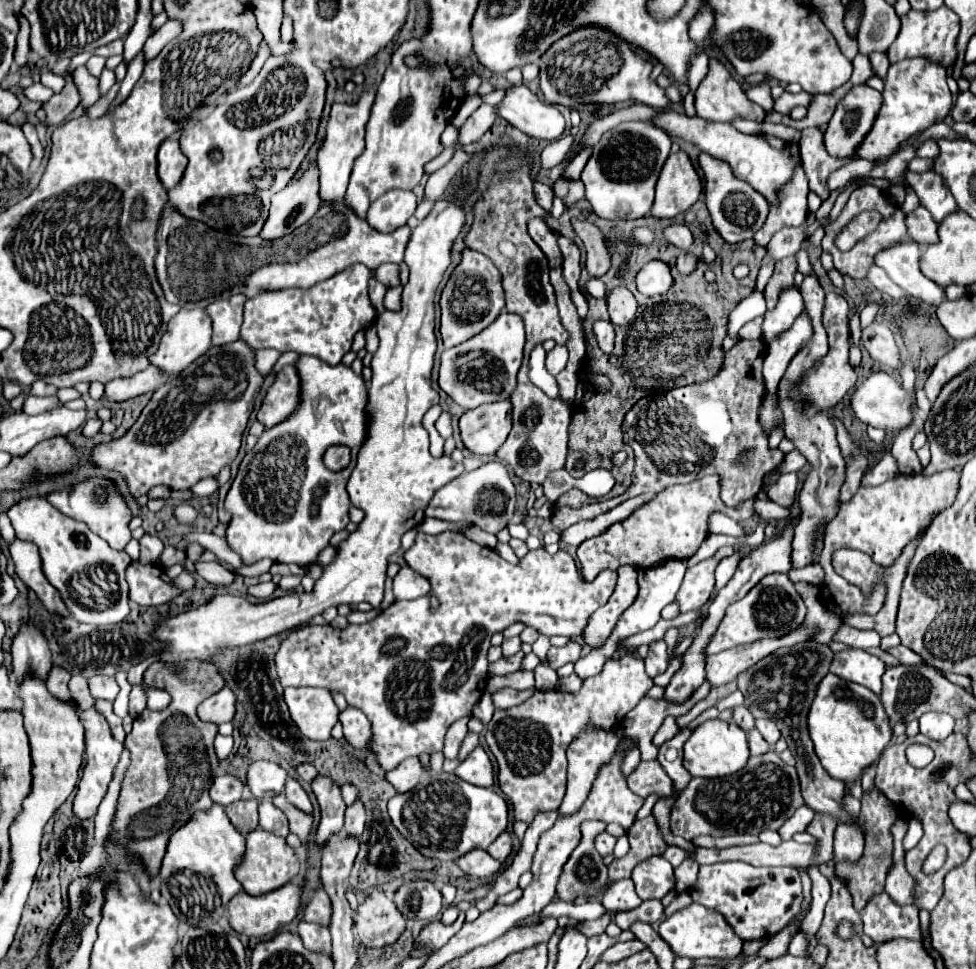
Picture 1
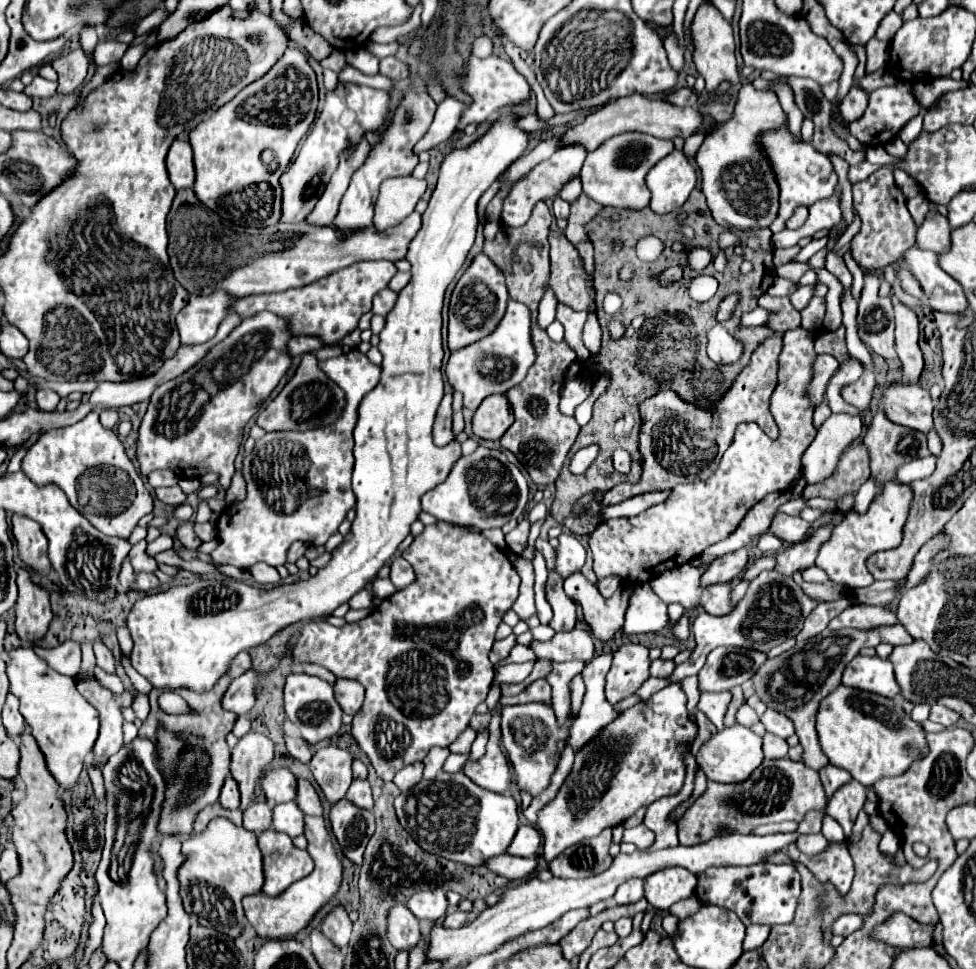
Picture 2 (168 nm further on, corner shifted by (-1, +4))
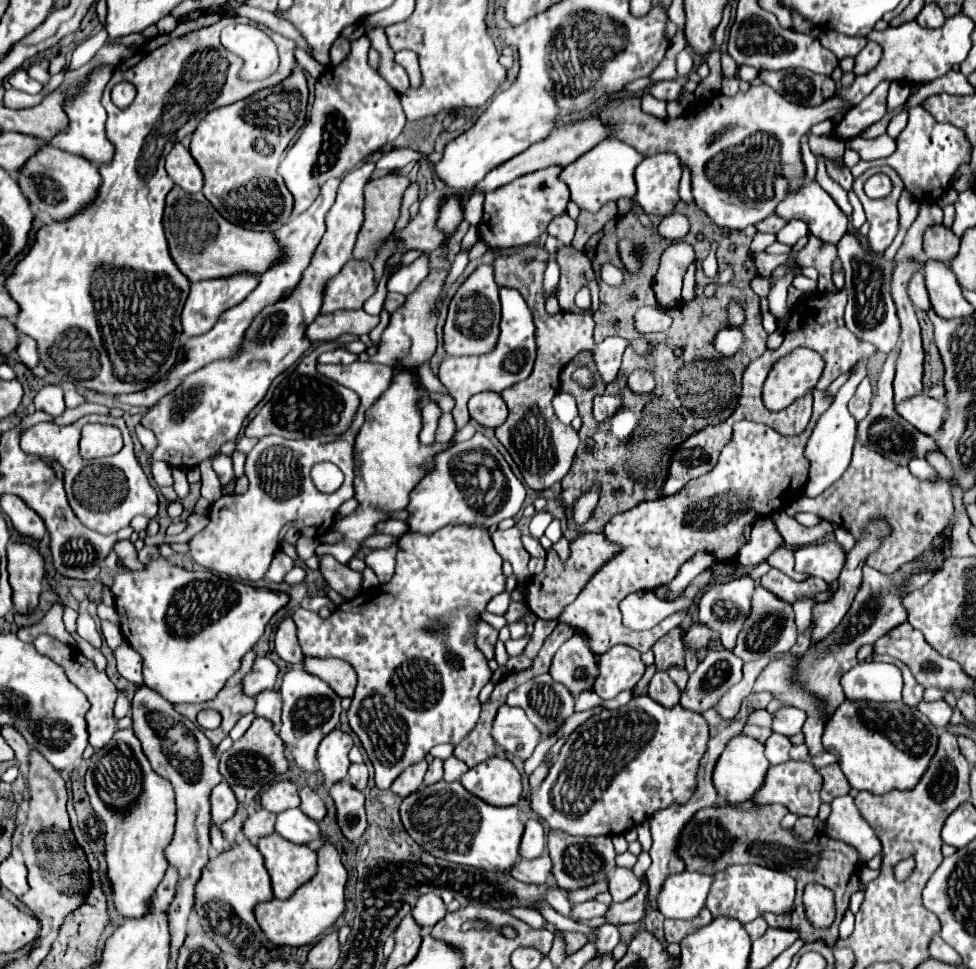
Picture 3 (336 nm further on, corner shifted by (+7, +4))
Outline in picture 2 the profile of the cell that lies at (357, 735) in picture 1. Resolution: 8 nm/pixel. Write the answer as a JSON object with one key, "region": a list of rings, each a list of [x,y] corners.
{"region":[[[336,678],[334,694],[336,694],[336,700],[338,700],[338,704],[342,706],[342,710],[344,710],[346,714],[356,714],[356,712],[362,708],[364,688],[362,688],[362,684],[358,684],[356,680]]]}

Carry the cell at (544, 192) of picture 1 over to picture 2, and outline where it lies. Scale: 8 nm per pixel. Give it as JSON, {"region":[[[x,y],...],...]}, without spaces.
{"region":[[[560,196],[554,198],[552,210],[554,210],[554,216],[556,216],[556,218],[564,218],[564,220],[568,220],[568,216],[570,216],[570,204],[564,202]]]}

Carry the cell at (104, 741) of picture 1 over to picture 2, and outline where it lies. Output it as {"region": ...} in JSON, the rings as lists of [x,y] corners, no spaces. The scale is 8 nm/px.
{"region":[[[78,678],[80,694],[100,712],[100,736],[94,744],[94,764],[102,766],[122,746],[122,710],[126,708],[124,694],[112,694],[96,678]]]}

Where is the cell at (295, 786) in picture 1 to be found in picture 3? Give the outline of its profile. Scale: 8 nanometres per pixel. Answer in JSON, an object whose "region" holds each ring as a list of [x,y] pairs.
{"region":[[[308,786],[300,788],[300,810],[302,810],[308,818],[312,818],[312,820],[316,820],[316,822],[326,816],[326,806],[324,806],[324,802],[322,802],[320,796],[318,796],[312,788],[308,788]]]}

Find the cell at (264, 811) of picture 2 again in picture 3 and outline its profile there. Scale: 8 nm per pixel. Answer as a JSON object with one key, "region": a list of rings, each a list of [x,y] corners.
{"region":[[[264,808],[254,810],[254,812],[248,816],[248,820],[244,822],[242,832],[244,832],[244,836],[246,836],[252,844],[256,844],[256,840],[262,838],[262,836],[274,834],[274,814],[268,812],[268,810],[264,810]]]}

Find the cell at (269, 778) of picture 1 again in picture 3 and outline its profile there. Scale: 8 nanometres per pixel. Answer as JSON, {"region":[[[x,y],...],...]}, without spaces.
{"region":[[[290,780],[272,782],[270,788],[262,794],[260,802],[262,802],[262,808],[266,808],[266,810],[270,810],[274,814],[296,808],[300,804],[298,788]]]}

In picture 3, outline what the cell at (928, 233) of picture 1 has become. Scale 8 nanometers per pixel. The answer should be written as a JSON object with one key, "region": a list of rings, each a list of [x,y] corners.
{"region":[[[944,224],[928,228],[924,234],[924,254],[930,260],[942,260],[948,264],[958,254],[958,246],[960,238]]]}

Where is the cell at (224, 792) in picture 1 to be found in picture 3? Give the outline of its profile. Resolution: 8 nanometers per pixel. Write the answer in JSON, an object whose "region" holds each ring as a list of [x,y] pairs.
{"region":[[[222,780],[210,794],[210,804],[212,804],[212,822],[218,828],[222,822],[226,822],[226,818],[234,816],[236,808],[238,808],[238,800],[234,796],[234,792],[230,790],[230,786],[226,784],[226,780]]]}

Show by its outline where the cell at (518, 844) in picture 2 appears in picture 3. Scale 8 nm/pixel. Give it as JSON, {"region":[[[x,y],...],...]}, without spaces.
{"region":[[[528,820],[520,840],[520,850],[518,850],[520,856],[526,860],[538,858],[544,852],[544,846],[546,846],[546,834],[542,824],[538,820]]]}

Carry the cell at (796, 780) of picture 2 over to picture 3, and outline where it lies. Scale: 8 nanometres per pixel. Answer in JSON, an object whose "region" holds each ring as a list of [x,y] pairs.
{"region":[[[788,760],[784,764],[778,766],[770,766],[764,778],[762,788],[746,802],[740,804],[732,804],[732,808],[736,810],[752,810],[752,808],[762,808],[768,804],[782,804],[788,808],[788,812],[796,814],[796,816],[808,816],[808,818],[816,818],[818,816],[818,808],[820,808],[820,790],[822,790],[822,776],[818,774],[818,770],[814,770],[812,764],[808,762],[794,762]]]}

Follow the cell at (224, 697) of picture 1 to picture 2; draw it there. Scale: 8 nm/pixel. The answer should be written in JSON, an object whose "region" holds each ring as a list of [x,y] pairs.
{"region":[[[248,670],[240,678],[236,678],[228,692],[224,694],[222,706],[236,714],[246,714],[256,704],[256,672]]]}

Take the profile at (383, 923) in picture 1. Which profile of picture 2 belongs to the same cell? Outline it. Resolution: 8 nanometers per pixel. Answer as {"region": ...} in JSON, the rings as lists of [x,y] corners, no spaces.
{"region":[[[402,904],[388,912],[388,940],[396,950],[412,950],[422,940],[418,918]]]}

